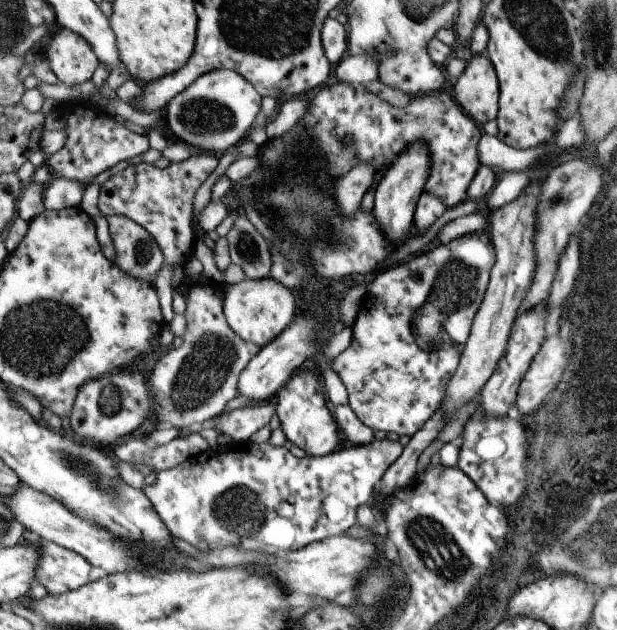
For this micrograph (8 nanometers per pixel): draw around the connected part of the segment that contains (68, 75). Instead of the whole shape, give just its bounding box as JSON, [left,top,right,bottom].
[46,28,100,86]

